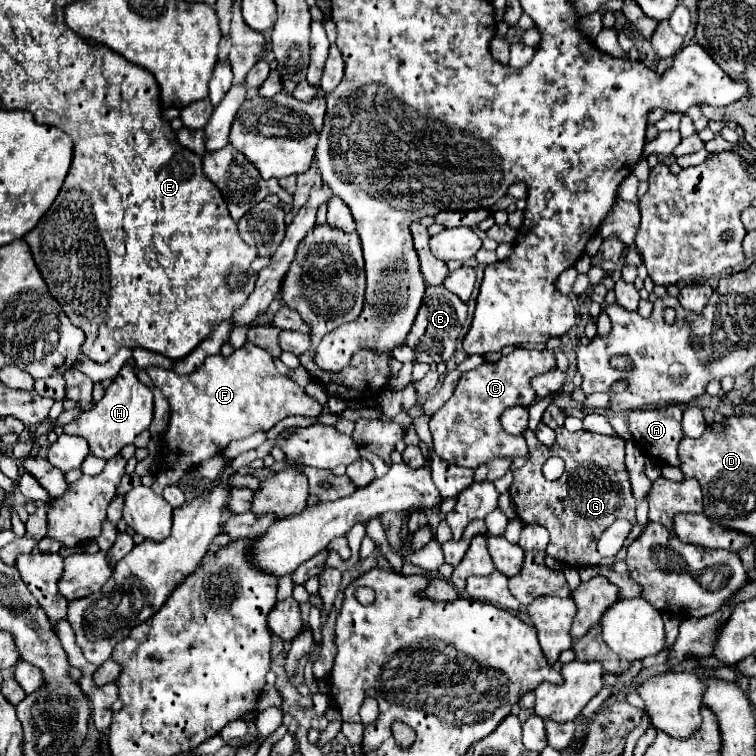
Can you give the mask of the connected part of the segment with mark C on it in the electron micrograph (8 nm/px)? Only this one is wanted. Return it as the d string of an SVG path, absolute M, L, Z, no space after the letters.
M516 348L498 362L484 362L478 368L464 372L452 398L430 418L436 454L450 464L466 468L478 468L490 458L516 458L528 454L528 446L522 442L522 436L506 434L500 424L500 416L512 406L532 406L536 402L536 392L530 386L530 380L550 370L556 370L554 350Z

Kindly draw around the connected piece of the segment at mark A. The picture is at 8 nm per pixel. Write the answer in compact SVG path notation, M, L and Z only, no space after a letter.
M670 404L662 410L636 410L636 412L630 412L630 416L628 416L630 432L636 440L636 444L640 446L640 450L664 466L676 466L676 468L680 466L678 444L684 438L680 420L682 420L682 408L678 404Z

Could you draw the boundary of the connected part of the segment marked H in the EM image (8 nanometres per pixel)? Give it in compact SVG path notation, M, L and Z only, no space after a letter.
M124 366L114 382L106 388L100 402L96 402L90 410L82 412L78 418L74 418L70 424L64 426L66 434L82 436L90 444L90 452L94 456L100 456L104 460L114 458L126 444L132 444L134 438L144 432L152 422L152 390L144 386L138 378L132 366Z

